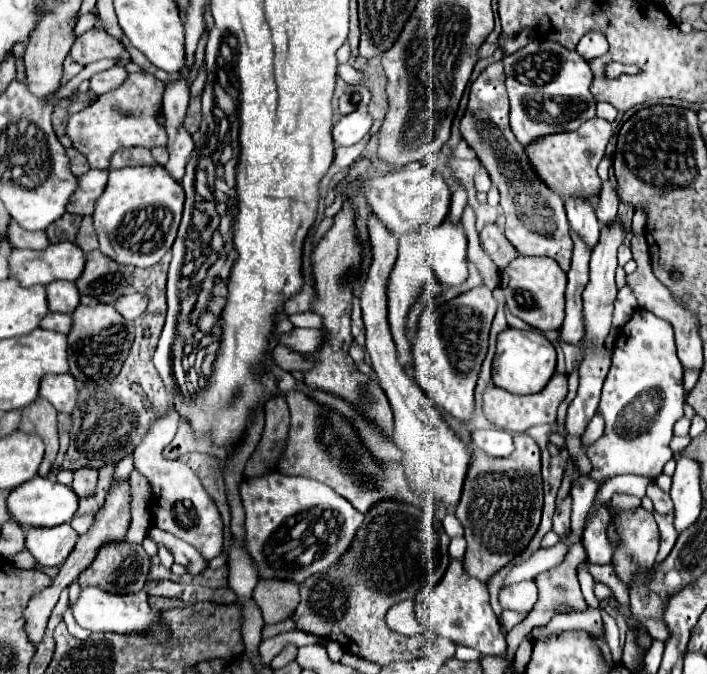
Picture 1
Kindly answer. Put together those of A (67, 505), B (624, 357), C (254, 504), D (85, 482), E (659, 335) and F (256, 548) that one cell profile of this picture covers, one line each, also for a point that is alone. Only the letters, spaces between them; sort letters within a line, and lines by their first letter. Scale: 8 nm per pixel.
A
B E
C F
D

